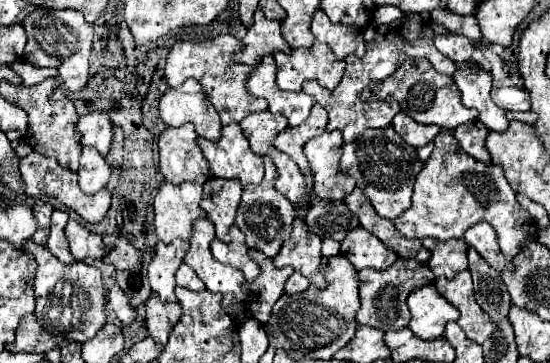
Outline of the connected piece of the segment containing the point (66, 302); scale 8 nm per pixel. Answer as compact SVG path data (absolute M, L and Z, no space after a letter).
M31 239L23 245L29 253L35 255L37 261L37 275L35 275L35 317L43 325L45 331L51 335L69 337L75 343L89 341L107 321L107 299L105 287L101 281L101 271L93 265L75 261L73 265L61 265L57 257L51 257L45 245L37 245Z

